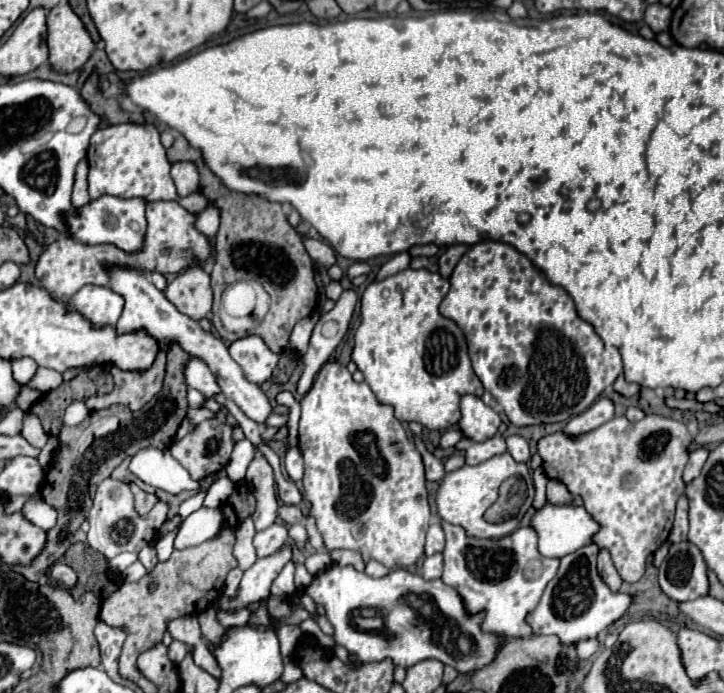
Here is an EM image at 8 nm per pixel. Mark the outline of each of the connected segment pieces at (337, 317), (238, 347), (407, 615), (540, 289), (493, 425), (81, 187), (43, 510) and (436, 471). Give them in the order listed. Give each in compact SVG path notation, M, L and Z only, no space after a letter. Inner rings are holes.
M354 289L344 291L342 297L336 301L334 309L330 309L328 313L322 313L320 321L316 323L316 327L312 331L310 347L302 359L306 365L306 369L298 381L298 385L302 385L302 395L306 395L310 391L316 373L328 361L332 351L338 347L338 343L344 339L356 301L358 301L358 293Z
M246 335L232 341L230 355L244 369L244 375L256 385L266 383L278 363L278 355L272 353L256 335Z
M334 563L312 579L306 593L314 603L324 605L326 617L334 625L336 643L356 653L360 661L382 661L390 657L394 665L408 669L416 661L438 659L466 675L468 671L476 671L476 667L484 667L484 663L492 663L496 643L506 639L504 635L480 631L480 619L484 615L468 615L458 591L442 583L442 579L426 581L406 569L394 569L376 579L354 567ZM428 605L434 615L432 621L422 615L422 609Z
M480 241L462 255L450 275L450 293L444 297L440 313L464 331L474 373L516 427L562 423L582 413L622 373L618 349L606 347L592 325L578 317L572 297L562 287L552 285L526 255L506 243Z
M464 395L460 401L460 411L462 419L458 425L470 441L486 441L498 433L500 415L484 405L482 399L474 395Z
M82 159L78 163L76 169L76 183L74 183L74 191L72 191L72 205L74 207L82 207L90 201L88 197L88 161Z
M28 501L22 511L24 511L26 519L30 519L34 525L38 525L46 531L52 529L56 525L56 519L58 519L56 509L48 507L48 503L44 503L44 501Z
M416 441L416 447L418 447L418 451L420 451L422 457L424 457L426 479L428 479L428 481L440 481L440 479L444 479L444 475L446 475L446 471L444 471L444 463L442 463L440 459L436 459L432 453L428 453L426 447L424 447L424 443Z

